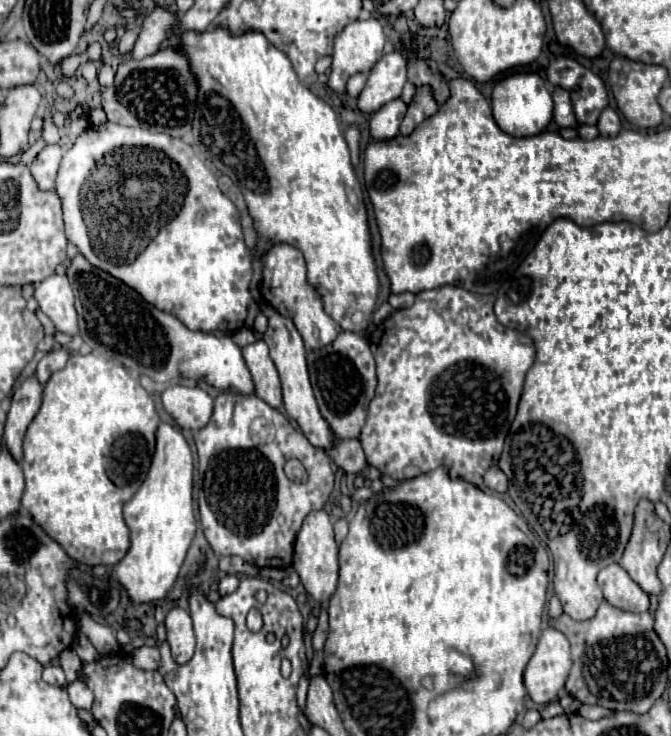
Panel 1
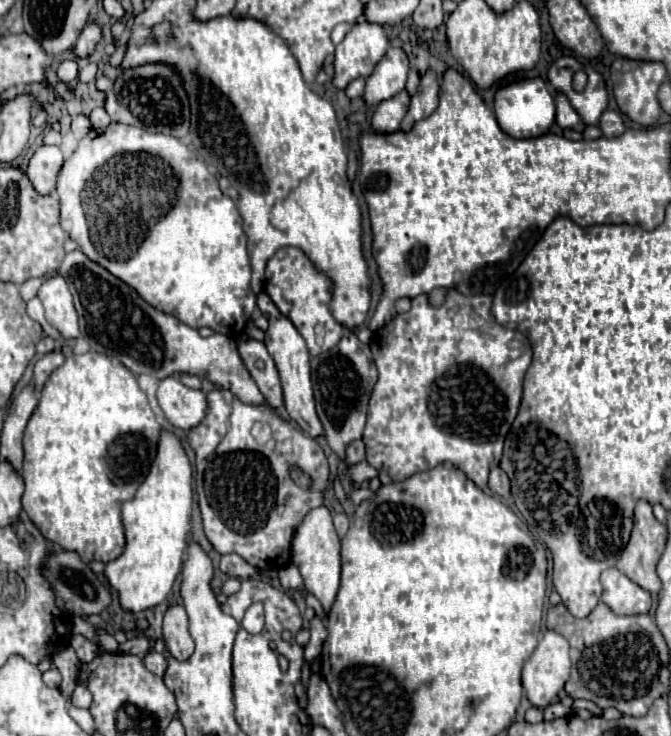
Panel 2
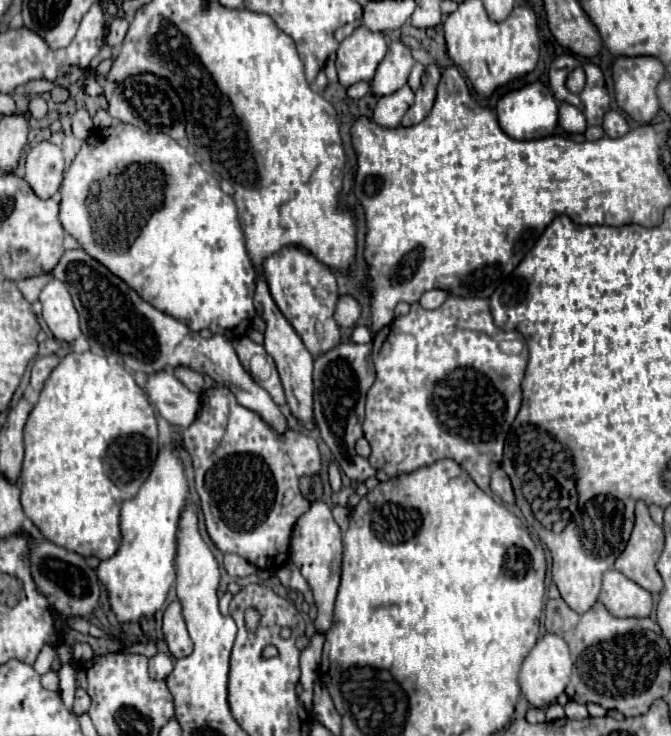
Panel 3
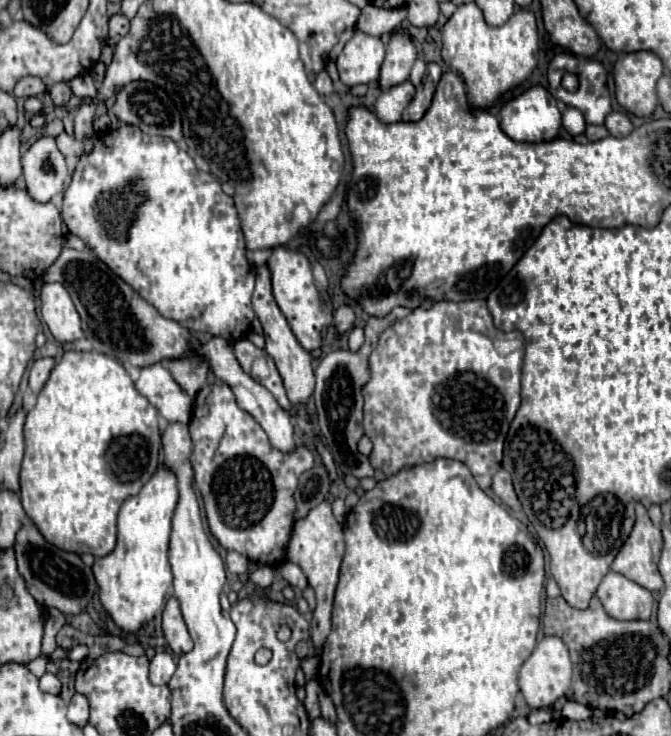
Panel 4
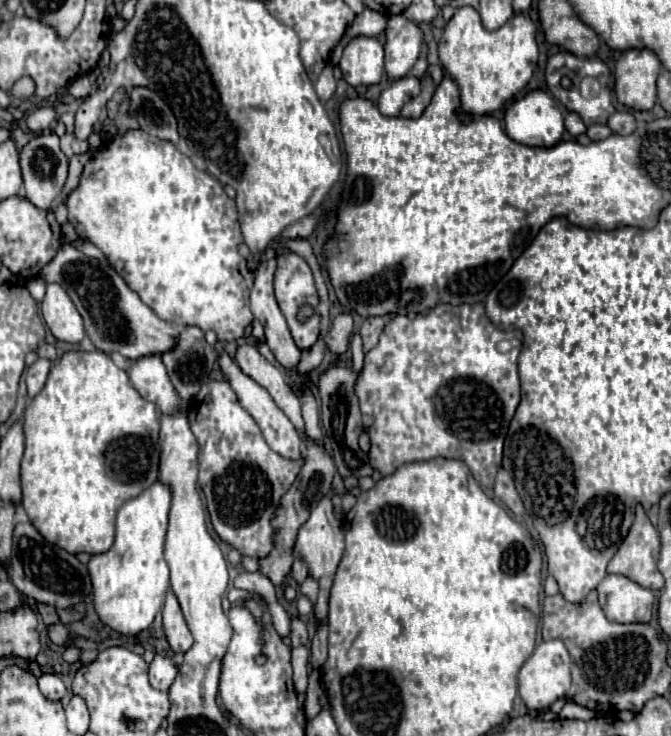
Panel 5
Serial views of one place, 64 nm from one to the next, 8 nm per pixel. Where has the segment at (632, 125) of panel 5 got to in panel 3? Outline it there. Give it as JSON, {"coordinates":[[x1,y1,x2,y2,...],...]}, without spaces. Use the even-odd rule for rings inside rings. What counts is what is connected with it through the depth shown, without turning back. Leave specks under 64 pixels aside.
{"coordinates":[[610,110,610,112,604,116,602,128,604,128,606,136,624,136,624,134,630,130,630,126,628,126,624,115,615,110]]}

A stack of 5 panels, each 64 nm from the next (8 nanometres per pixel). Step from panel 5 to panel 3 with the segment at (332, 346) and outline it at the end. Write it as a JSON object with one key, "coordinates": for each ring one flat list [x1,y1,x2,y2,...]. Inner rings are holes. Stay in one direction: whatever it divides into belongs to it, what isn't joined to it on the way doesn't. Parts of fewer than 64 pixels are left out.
{"coordinates":[[340,296,334,312,334,320,342,328,352,328,360,318,360,304,350,296]]}

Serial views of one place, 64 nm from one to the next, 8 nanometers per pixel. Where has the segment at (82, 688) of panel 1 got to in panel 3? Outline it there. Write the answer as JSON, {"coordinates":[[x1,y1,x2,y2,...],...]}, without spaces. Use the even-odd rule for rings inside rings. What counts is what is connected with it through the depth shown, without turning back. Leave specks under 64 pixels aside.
{"coordinates":[[78,688,78,690,76,690,76,700,74,700,72,712,74,712,76,716,80,716,80,714,86,714,86,712,88,712,88,708,90,708,90,698,88,698,86,690]]}

